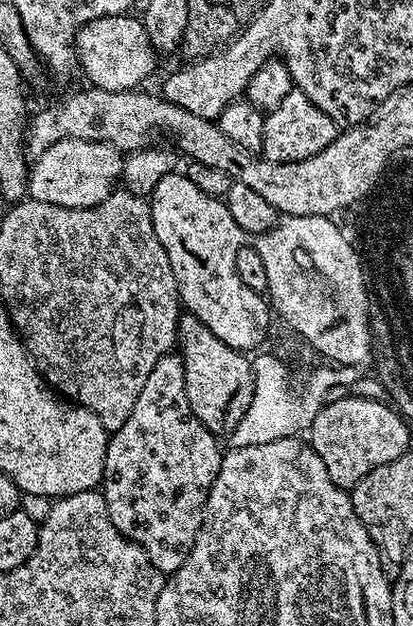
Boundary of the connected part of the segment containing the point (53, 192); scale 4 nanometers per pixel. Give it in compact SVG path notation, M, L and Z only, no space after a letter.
M66 138L49 146L37 157L29 175L28 194L33 201L59 207L96 207L117 187L125 157L111 141Z

